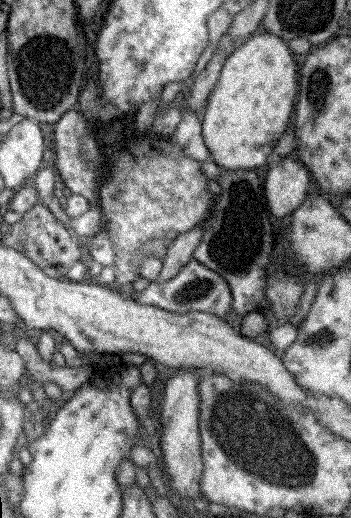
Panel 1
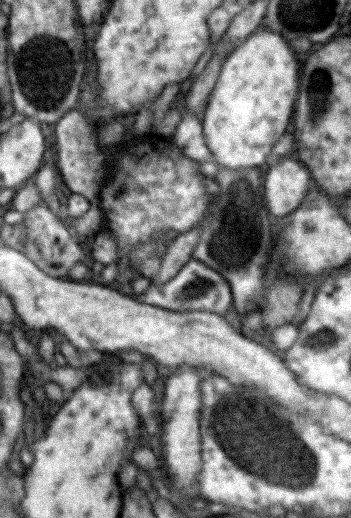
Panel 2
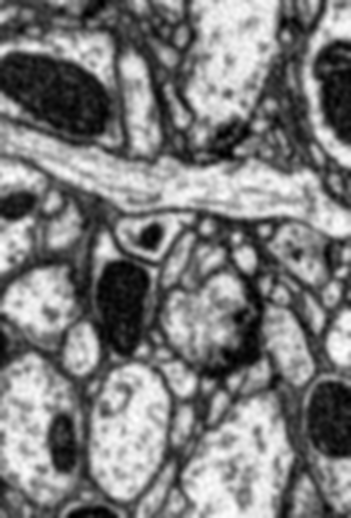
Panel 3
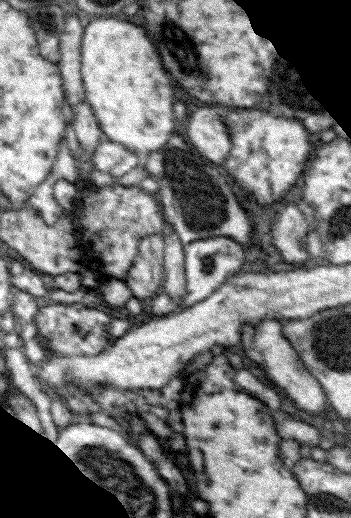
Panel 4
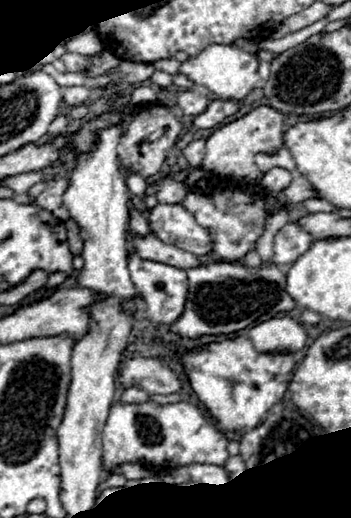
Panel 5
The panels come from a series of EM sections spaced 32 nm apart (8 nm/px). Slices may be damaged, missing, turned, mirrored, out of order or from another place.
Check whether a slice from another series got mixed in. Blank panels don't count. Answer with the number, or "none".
none

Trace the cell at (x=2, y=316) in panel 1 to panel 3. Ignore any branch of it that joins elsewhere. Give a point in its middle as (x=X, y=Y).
(x=335, y=183)

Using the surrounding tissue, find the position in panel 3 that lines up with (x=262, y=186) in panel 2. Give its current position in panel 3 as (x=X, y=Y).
(x=103, y=346)

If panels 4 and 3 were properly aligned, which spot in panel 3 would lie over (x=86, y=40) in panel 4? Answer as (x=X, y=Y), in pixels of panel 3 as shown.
(x=139, y=492)

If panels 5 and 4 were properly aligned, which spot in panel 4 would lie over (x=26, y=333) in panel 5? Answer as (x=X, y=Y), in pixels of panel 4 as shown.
(x=301, y=370)

